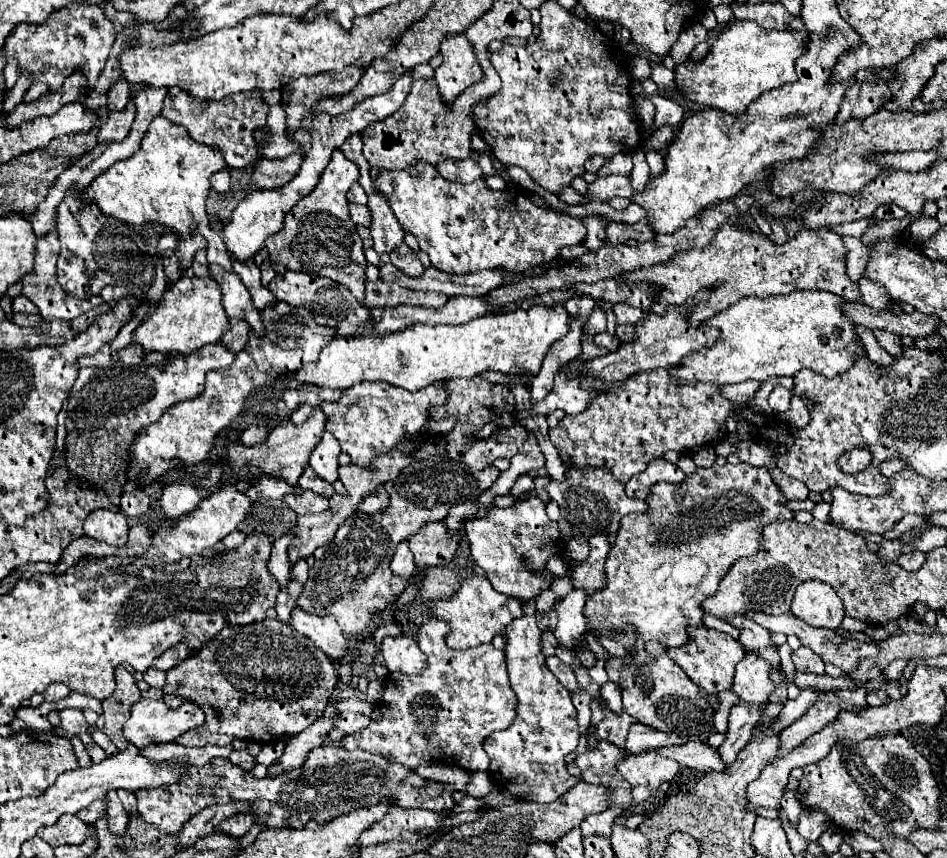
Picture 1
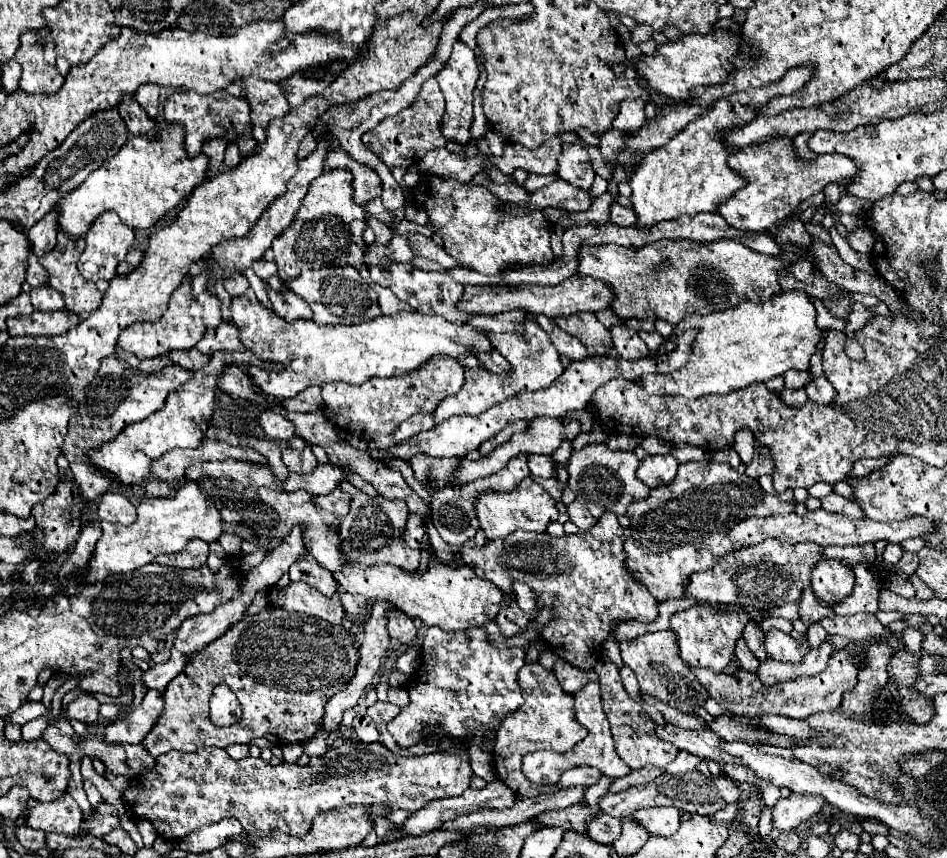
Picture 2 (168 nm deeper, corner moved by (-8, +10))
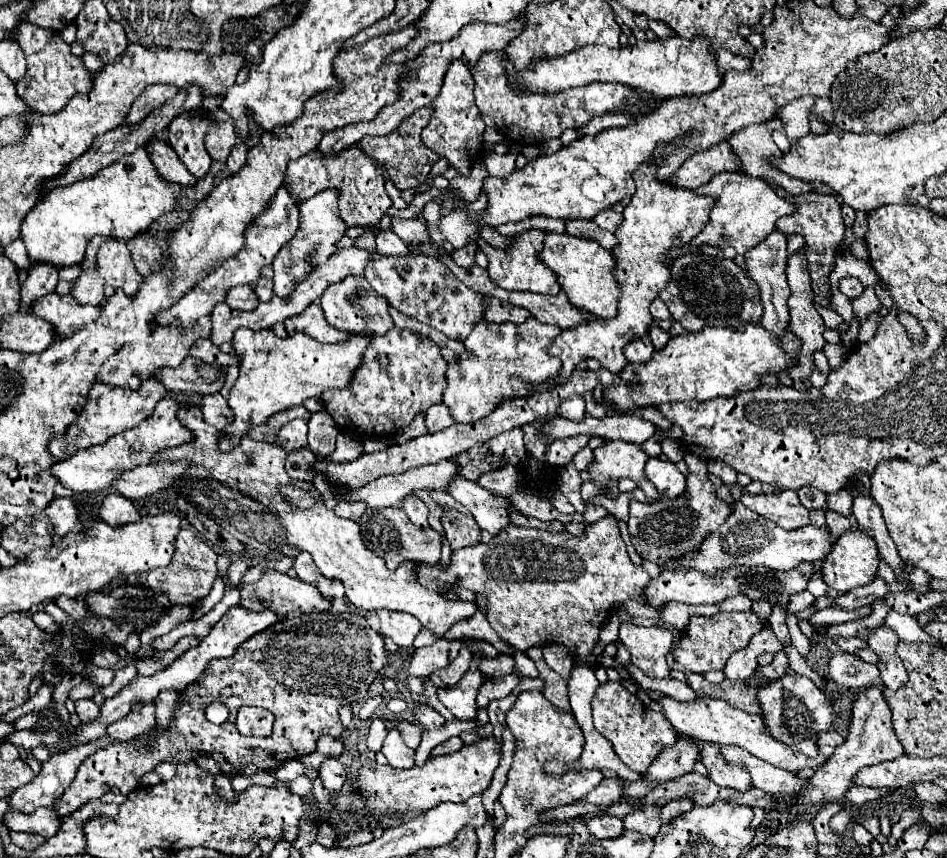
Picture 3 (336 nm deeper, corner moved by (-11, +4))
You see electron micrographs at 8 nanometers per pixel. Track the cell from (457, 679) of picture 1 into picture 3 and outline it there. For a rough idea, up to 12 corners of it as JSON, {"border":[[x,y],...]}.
{"border":[[396,729],[388,731],[382,753],[396,769],[414,767],[410,749]]}

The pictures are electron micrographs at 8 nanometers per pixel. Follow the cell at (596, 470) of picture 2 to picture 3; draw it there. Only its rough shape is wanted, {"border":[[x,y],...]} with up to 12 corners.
{"border":[[608,441],[594,449],[590,483],[608,497],[608,485],[630,477],[648,497],[660,499],[644,475],[640,445]]}

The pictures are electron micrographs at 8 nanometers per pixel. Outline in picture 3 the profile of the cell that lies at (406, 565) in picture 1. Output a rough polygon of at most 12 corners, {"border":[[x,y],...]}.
{"border":[[414,495],[402,501],[402,509],[420,529],[428,529],[428,507]]}

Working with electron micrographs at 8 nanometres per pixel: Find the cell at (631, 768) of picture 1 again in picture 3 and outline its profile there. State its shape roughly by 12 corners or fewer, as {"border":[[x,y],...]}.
{"border":[[622,683],[592,701],[596,729],[636,773],[676,733]]}

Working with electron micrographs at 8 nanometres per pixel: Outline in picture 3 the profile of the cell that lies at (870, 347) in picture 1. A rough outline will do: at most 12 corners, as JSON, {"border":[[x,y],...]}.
{"border":[[806,247],[788,255],[790,329],[800,337],[794,381],[814,371],[824,321],[814,309]]}

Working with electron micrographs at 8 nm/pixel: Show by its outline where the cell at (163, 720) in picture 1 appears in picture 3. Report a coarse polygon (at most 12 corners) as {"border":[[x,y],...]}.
{"border":[[156,705],[130,711],[108,727],[116,741],[132,741],[156,725]]}

